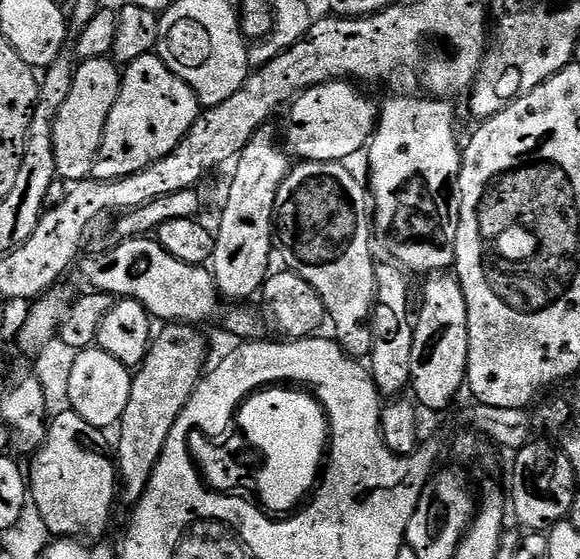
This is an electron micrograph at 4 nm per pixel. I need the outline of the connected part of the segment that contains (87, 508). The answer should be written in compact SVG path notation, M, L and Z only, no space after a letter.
M64 409L64 414L59 414L50 419L47 427L47 435L43 441L43 445L38 450L34 451L31 462L31 470L29 466L29 498L37 502L38 511L41 512L41 517L45 520L45 525L48 532L55 538L77 538L80 540L99 540L107 525L111 522L111 505L114 504L115 498L117 502L117 467L113 461L112 455L109 453L109 442L107 446L107 434L102 430L98 430L93 424L89 424L80 414L75 413L74 410Z

